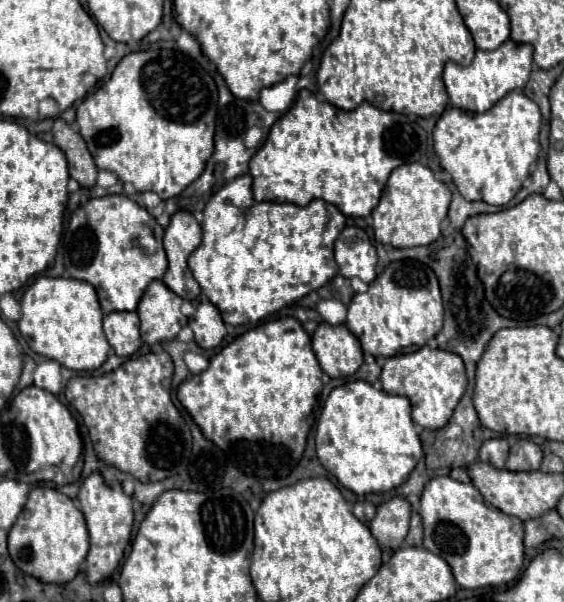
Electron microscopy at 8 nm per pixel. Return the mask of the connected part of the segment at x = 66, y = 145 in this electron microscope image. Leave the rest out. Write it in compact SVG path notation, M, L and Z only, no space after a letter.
M62 118L54 122L54 144L66 154L70 178L74 178L82 188L92 188L96 184L98 168L94 158L88 154L84 138L78 134L76 128L66 124Z

